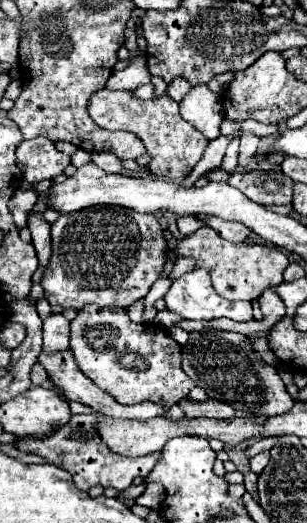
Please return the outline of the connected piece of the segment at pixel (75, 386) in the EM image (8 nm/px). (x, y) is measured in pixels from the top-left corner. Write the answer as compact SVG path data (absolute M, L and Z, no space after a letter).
M71 349L67 351L57 351L57 353L41 353L39 355L39 363L45 367L51 383L55 385L55 389L69 401L79 401L83 405L89 405L93 411L99 411L103 415L109 415L109 417L117 417L117 419L139 419L139 421L147 421L147 419L153 419L153 417L163 417L167 413L167 409L163 405L155 405L151 401L143 401L143 403L137 403L137 405L121 405L117 403L107 391L99 389L75 363L75 357L71 353Z

